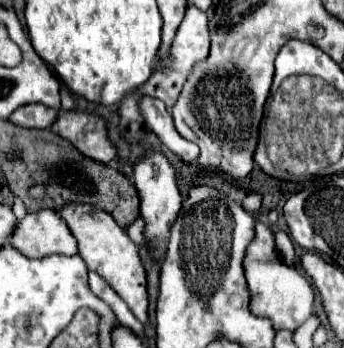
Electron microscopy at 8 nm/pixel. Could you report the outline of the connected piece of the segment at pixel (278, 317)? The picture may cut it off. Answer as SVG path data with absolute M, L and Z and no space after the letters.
M256 221L254 225L254 239L248 245L246 257L244 257L244 271L246 271L246 283L250 289L250 309L258 317L268 317L274 323L274 329L288 329L296 331L312 311L314 301L314 287L310 279L306 279L298 269L286 265L276 251L274 245L274 233L268 225Z

